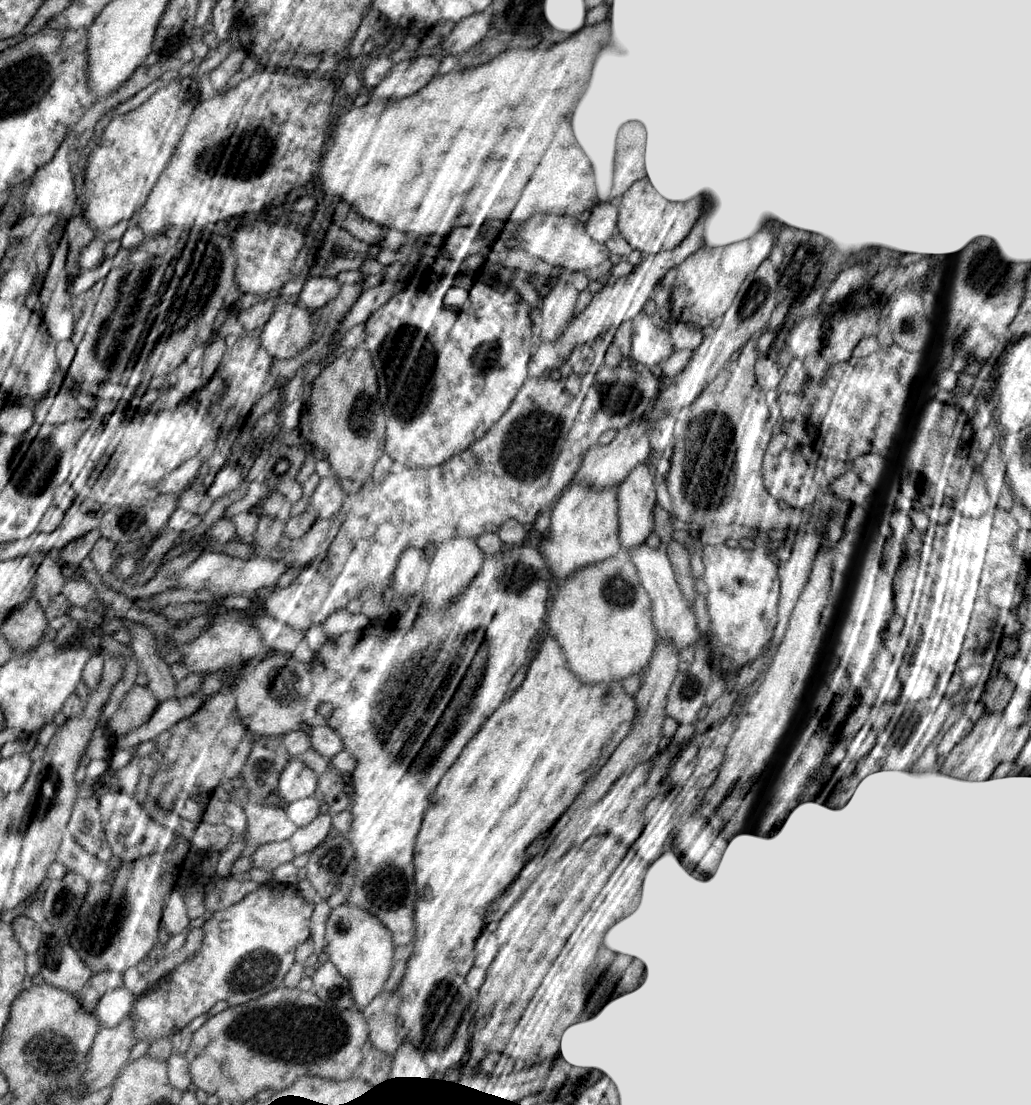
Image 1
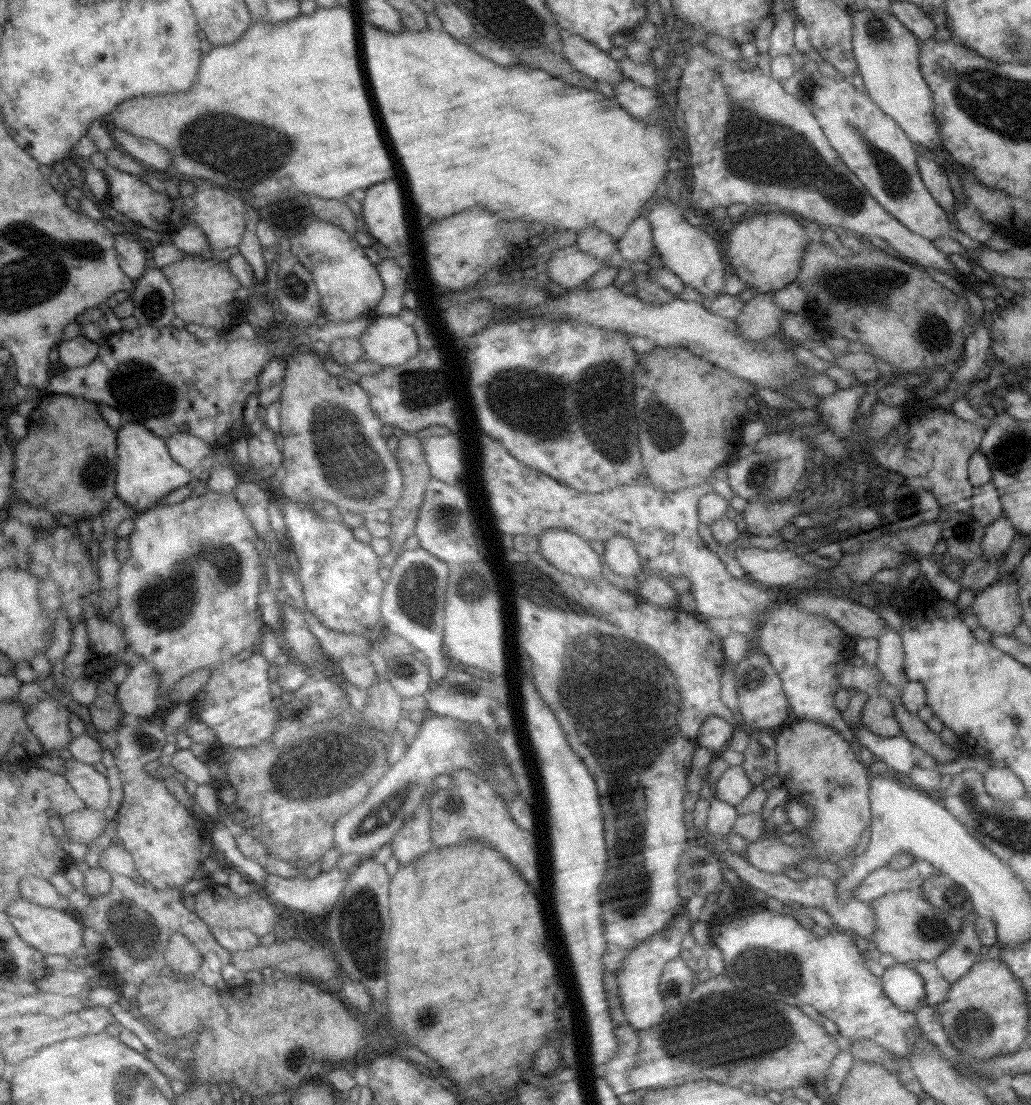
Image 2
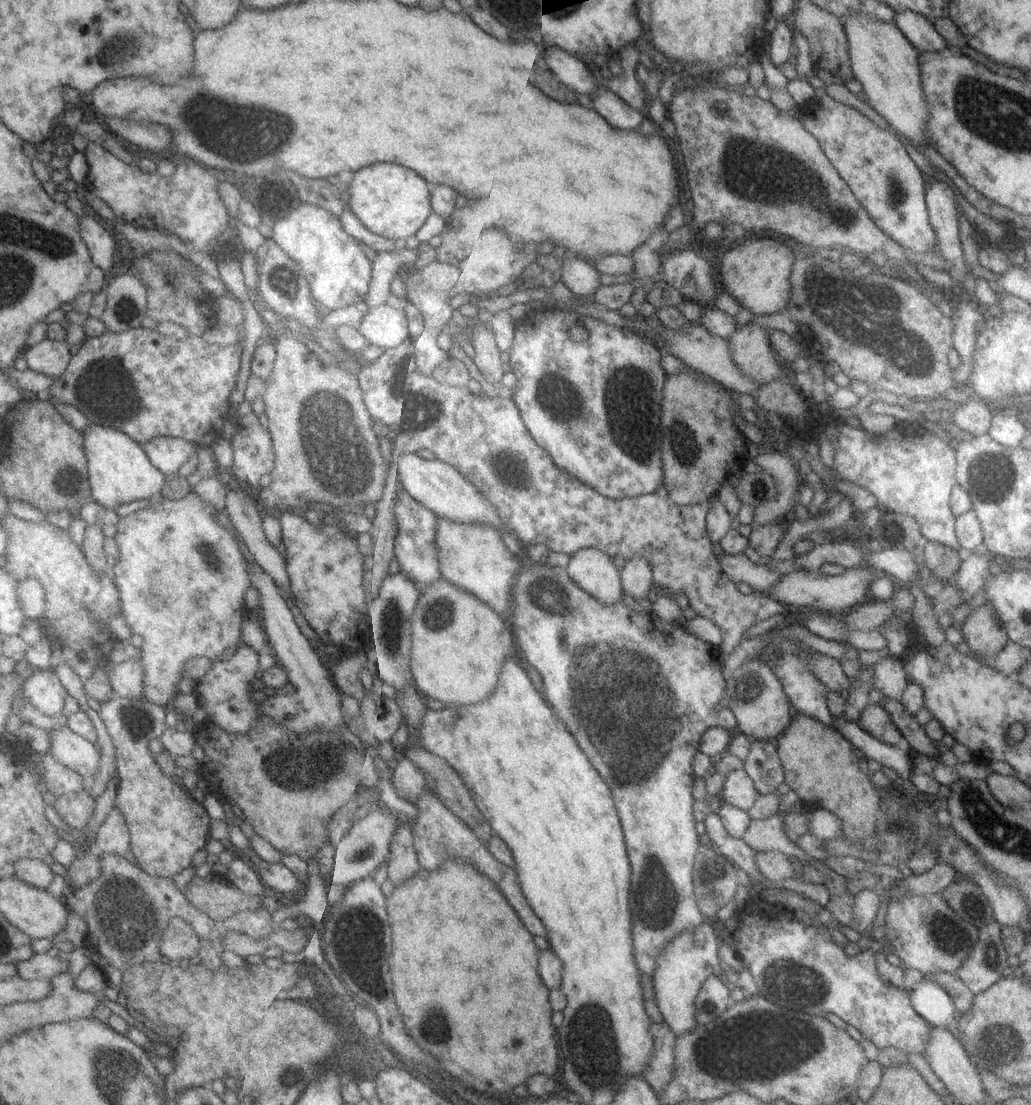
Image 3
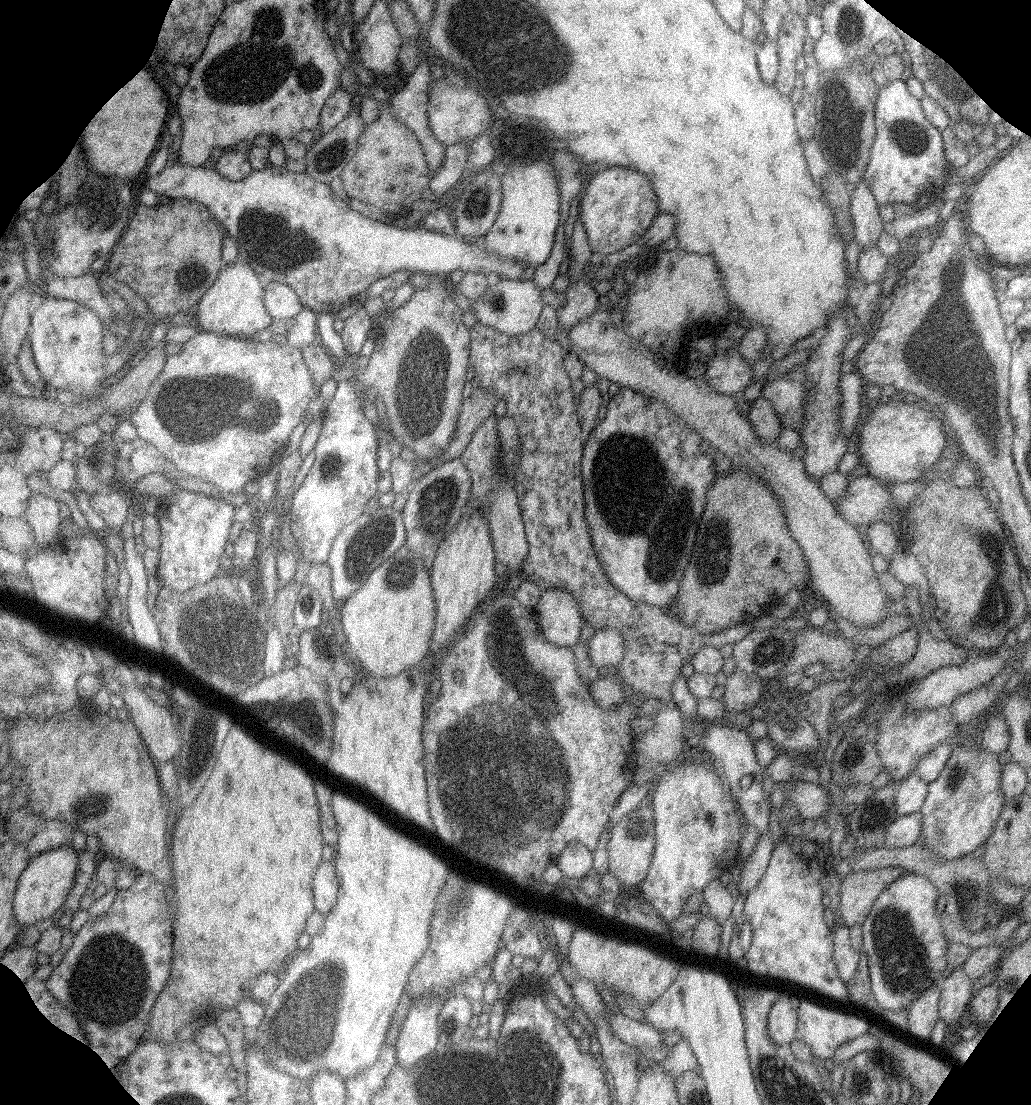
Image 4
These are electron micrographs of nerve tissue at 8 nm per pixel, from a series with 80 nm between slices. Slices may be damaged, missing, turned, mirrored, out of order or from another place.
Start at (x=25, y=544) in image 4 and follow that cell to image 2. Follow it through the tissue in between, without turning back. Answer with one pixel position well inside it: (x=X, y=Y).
(x=84, y=826)

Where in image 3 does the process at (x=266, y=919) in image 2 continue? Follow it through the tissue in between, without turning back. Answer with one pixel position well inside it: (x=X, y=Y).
(x=216, y=899)

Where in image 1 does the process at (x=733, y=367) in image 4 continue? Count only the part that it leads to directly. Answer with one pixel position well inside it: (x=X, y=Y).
(x=467, y=241)

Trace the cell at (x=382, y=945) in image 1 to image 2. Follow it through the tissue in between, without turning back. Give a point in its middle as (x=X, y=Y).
(x=643, y=965)

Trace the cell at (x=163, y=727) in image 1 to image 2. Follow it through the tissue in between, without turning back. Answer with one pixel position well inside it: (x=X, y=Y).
(x=896, y=751)

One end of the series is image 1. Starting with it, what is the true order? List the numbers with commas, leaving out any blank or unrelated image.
1, 3, 2, 4

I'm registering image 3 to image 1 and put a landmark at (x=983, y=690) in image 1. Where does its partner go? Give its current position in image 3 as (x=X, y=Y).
(x=59, y=689)

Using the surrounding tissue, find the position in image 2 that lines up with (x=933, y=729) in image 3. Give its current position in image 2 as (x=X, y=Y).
(x=931, y=720)

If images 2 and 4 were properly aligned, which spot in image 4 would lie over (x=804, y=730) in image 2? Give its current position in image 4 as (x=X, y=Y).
(x=645, y=905)

